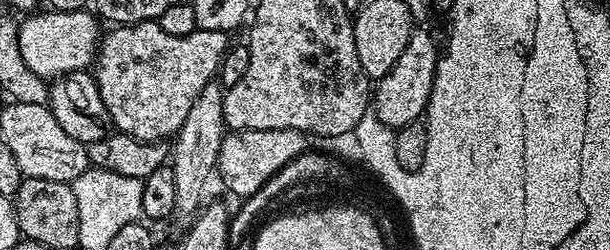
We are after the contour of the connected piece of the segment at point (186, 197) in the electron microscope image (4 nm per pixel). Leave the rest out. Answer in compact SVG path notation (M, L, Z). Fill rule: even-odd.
M220 82L208 83L199 93L187 121L178 129L171 143L171 166L174 173L174 208L176 214L192 216L202 206L205 195L205 182L214 178L217 158L220 155L220 143L227 134L223 117L225 91ZM202 198L202 199L201 199Z

